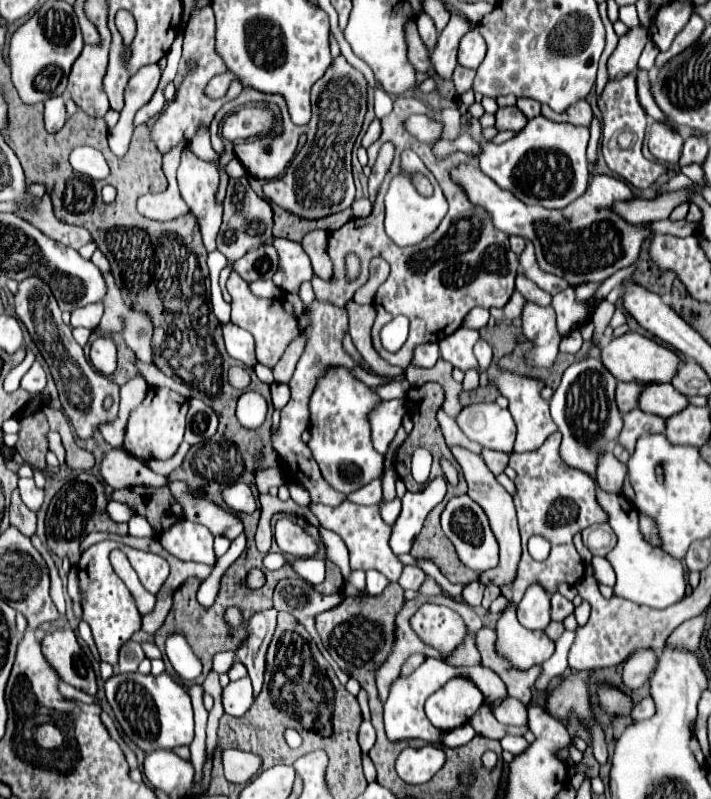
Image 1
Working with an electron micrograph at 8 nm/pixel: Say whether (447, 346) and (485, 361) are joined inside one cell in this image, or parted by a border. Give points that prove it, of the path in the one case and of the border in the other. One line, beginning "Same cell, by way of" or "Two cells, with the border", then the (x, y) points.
Two cells, with the border (477, 337), (476, 344), (474, 347), (474, 354), (476, 355), (479, 368)

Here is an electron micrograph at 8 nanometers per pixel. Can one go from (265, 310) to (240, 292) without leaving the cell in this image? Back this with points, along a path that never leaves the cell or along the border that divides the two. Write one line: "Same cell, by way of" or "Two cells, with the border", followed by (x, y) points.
Same cell, by way of (252, 305)

